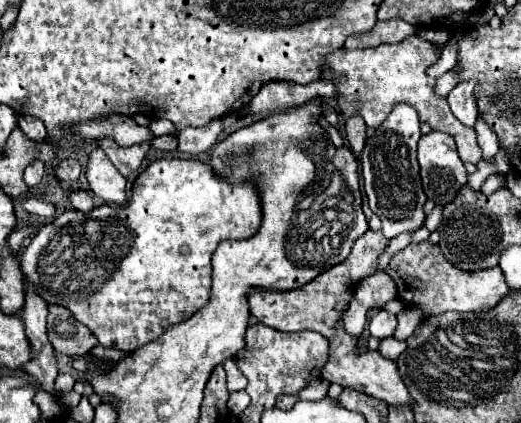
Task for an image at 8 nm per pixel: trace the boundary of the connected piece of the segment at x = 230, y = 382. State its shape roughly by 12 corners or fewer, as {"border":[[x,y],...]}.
{"border":[[233,359],[223,367],[227,371],[229,391],[245,389],[248,381],[239,373]]}

